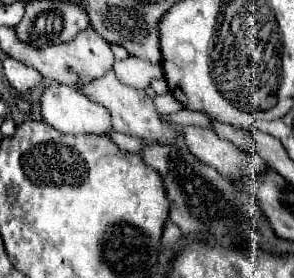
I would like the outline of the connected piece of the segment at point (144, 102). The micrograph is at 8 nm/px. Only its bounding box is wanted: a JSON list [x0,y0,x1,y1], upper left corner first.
[79,70,175,142]

